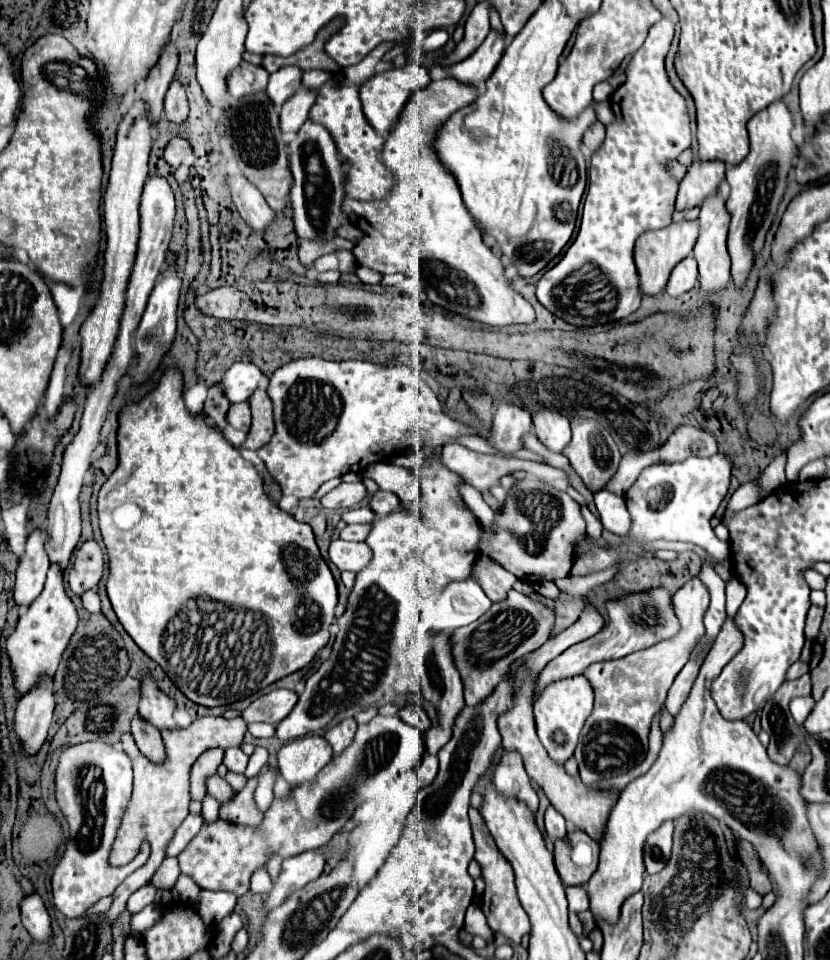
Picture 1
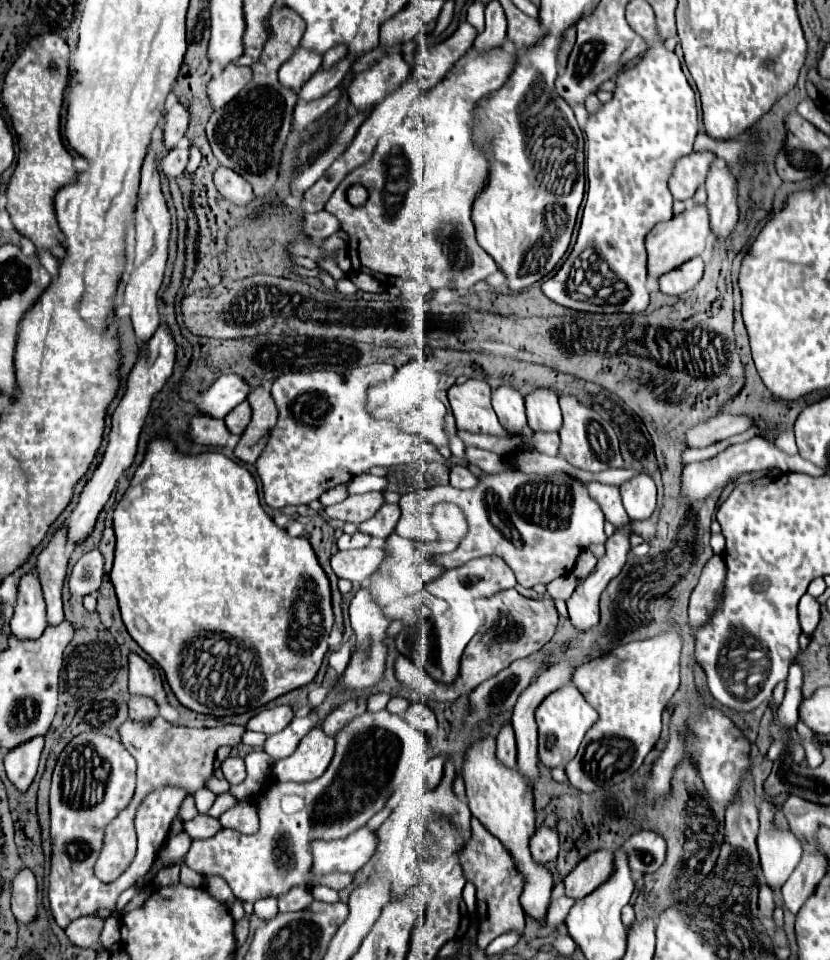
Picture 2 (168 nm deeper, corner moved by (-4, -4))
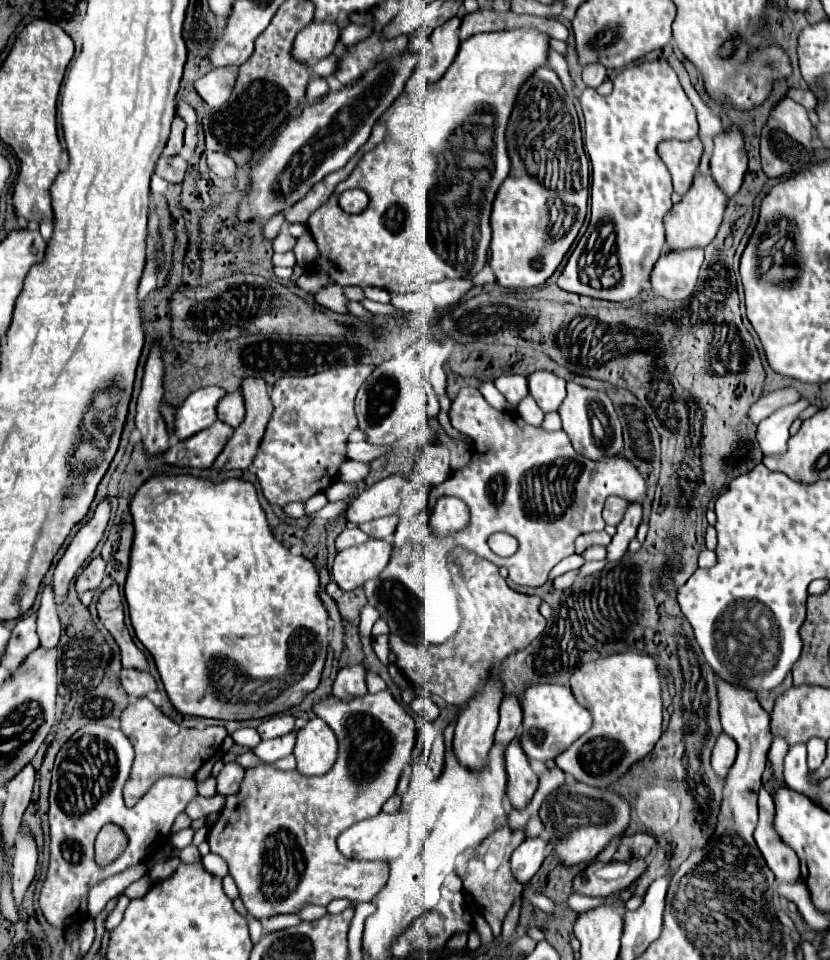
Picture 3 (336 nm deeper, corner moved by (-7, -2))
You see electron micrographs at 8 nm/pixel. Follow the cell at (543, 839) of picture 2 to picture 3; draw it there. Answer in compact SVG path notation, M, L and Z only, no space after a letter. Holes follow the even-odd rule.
M541 837L525 839L511 857L511 867L513 867L513 873L517 875L517 881L521 881L525 885L541 867L541 863L545 861L545 855L547 855L545 839L541 839Z

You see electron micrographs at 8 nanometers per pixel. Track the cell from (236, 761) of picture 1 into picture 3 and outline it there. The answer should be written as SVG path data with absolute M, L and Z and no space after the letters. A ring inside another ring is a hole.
M235 761L227 763L221 769L221 773L217 775L217 793L221 793L221 795L233 795L233 793L237 793L243 777L245 777L245 767L241 767Z

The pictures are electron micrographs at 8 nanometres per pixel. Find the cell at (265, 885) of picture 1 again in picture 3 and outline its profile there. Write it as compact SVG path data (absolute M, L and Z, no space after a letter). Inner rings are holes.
M271 915L261 919L263 923L263 931L279 931L281 927L291 927L301 923L301 919L297 915Z

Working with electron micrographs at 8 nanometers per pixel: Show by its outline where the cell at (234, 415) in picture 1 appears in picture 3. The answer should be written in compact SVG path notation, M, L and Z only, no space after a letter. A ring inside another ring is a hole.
M229 393L225 395L225 399L221 399L221 403L217 405L217 415L223 423L231 425L231 427L239 427L245 419L245 403L243 403L243 395L241 393Z

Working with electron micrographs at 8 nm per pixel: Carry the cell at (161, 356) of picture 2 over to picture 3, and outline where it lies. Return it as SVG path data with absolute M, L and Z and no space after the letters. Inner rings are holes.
M105 497L97 505L93 517L87 523L83 523L81 529L75 533L67 551L59 559L55 575L53 575L53 589L57 595L57 603L61 603L61 599L67 595L69 581L73 579L77 569L83 565L83 561L93 553L97 543L101 541L103 531L109 521L109 513L111 513L111 503L109 503L109 497Z

